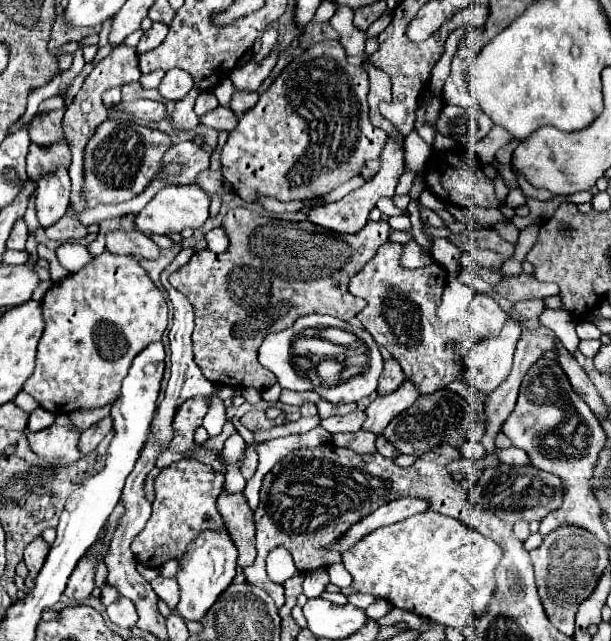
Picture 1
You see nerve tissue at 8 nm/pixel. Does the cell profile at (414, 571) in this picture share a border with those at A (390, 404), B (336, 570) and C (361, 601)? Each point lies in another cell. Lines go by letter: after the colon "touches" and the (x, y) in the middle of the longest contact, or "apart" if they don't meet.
A: apart
B: touches (347, 571)
C: touches (365, 593)

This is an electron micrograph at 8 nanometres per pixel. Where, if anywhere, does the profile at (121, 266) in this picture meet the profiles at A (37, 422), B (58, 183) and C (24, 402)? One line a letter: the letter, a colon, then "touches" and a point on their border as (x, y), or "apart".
A: touches (46, 410)
B: apart
C: touches (32, 396)

